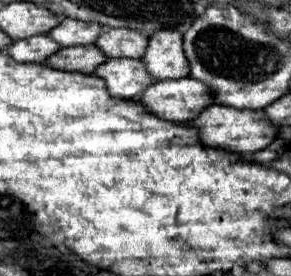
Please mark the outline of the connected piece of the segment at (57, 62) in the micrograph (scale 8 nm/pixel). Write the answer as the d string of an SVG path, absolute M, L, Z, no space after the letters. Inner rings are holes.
M92 44L92 46L72 46L62 48L58 54L48 58L48 66L54 66L58 70L68 72L82 72L82 74L94 74L94 70L104 64L108 58Z

